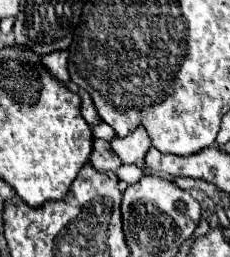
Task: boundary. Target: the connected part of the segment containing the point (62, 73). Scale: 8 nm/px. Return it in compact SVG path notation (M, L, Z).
M54 51L50 55L42 57L42 67L60 83L68 83L68 58L69 51Z

